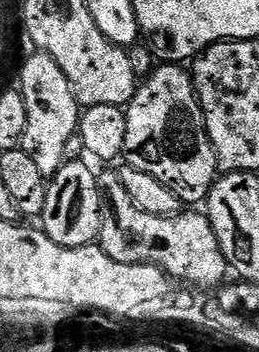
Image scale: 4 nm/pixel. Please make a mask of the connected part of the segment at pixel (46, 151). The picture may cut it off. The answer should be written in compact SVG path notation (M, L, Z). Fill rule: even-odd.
M34 51L31 54L31 57L22 65L22 83L20 83L24 107L27 108L27 126L24 128L21 149L36 162L40 175L51 179L68 160L66 152L70 149L70 140L75 140L78 132L80 106L68 83L68 75L60 71L60 67L51 59L49 53Z

